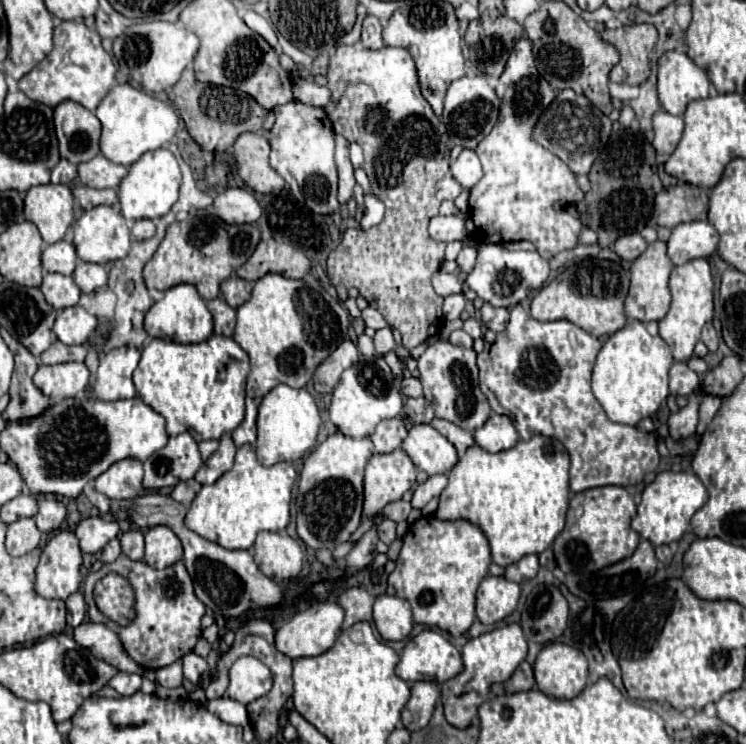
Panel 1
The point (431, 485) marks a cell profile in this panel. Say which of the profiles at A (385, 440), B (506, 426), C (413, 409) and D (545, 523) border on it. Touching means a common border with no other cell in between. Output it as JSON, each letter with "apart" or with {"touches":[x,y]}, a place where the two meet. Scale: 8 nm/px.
{"A":"apart","B":"apart","C":"apart","D":{"touches":[445,485]}}

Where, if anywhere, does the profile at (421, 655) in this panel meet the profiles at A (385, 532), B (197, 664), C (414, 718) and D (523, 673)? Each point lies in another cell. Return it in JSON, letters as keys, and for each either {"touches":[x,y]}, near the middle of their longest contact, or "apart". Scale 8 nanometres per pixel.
{"A":"apart","B":"apart","C":{"touches":[426,680]},"D":"apart"}

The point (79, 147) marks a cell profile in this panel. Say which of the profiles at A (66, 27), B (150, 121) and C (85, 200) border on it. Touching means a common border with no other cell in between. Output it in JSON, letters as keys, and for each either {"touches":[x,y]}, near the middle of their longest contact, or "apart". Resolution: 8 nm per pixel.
{"A":{"touches":[75,102]},"B":{"touches":[100,132]},"C":"apart"}

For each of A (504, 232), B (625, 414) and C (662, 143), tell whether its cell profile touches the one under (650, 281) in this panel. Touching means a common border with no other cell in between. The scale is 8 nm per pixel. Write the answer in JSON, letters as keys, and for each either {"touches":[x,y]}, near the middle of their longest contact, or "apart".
{"A":"apart","B":{"touches":[637,320]},"C":"apart"}

